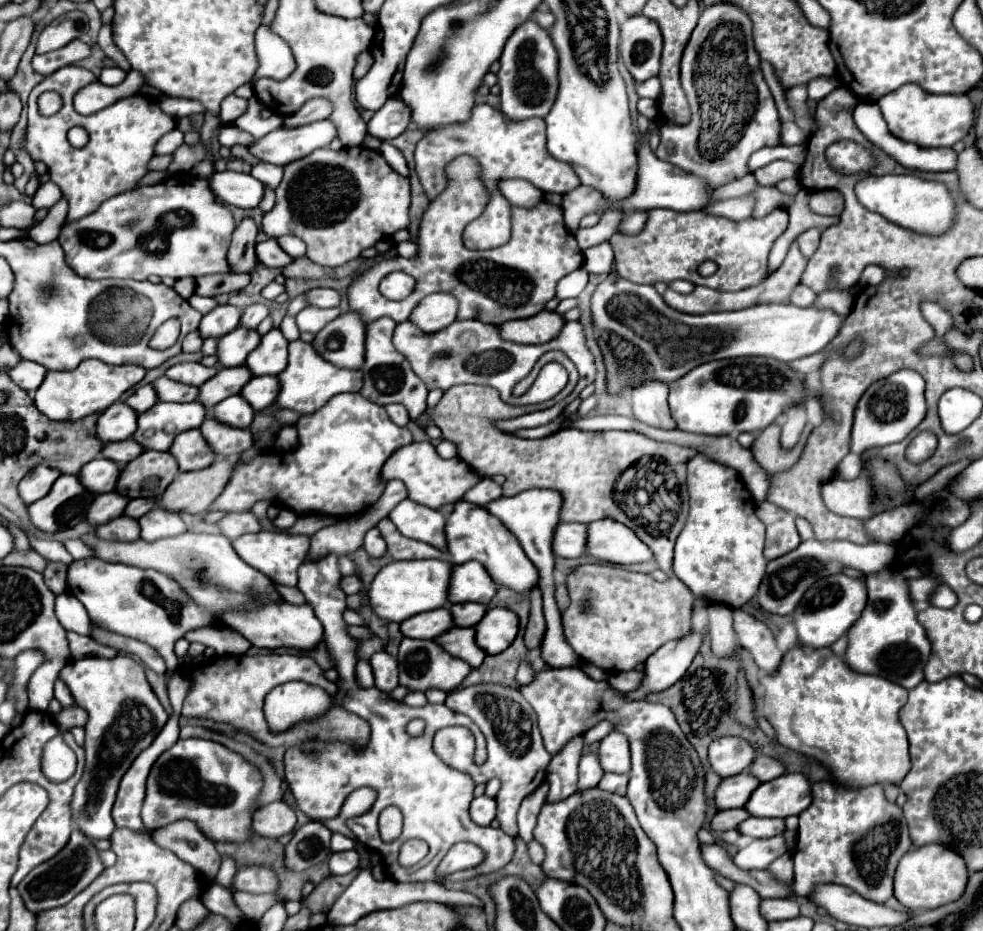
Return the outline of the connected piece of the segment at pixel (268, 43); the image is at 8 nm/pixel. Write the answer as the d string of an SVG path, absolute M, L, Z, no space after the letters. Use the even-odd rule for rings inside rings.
M266 25L256 31L256 55L258 55L258 69L256 75L250 79L250 87L256 85L256 79L270 77L282 80L294 71L294 57L290 47L274 35Z

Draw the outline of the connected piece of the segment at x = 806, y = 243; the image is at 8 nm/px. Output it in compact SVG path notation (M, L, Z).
M812 227L812 229L808 229L806 233L800 233L798 239L796 239L796 243L798 243L800 251L802 251L806 257L812 257L814 251L818 249L818 243L820 243L820 229Z

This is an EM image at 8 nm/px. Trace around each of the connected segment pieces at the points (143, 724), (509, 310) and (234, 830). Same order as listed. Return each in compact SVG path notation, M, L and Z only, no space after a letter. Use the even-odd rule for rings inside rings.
M128 655L114 659L84 657L68 661L60 671L60 679L72 691L76 705L88 713L86 729L86 767L72 795L72 821L78 831L90 839L108 839L116 829L112 821L112 805L122 775L130 763L144 751L168 721L168 713L150 689L144 669Z
M468 155L454 159L446 167L450 175L448 187L440 197L432 199L420 221L416 245L418 255L412 259L394 255L374 263L368 271L352 279L348 287L350 311L362 315L364 323L380 317L390 317L396 323L406 321L412 309L432 293L450 293L458 299L456 319L480 319L482 323L502 323L508 319L524 319L540 313L544 305L554 297L556 283L582 267L582 251L576 245L576 237L564 225L560 205L548 201L540 203L532 211L512 207L512 237L506 245L492 251L470 251L462 243L462 229L482 213L489 201L489 194L480 183L480 166ZM392 271L404 271L416 279L416 287L408 299L400 303L388 301L380 295L378 283Z
M178 739L150 769L142 821L148 831L154 831L178 819L192 819L214 841L244 841L252 827L252 805L260 787L260 771L240 755L206 739Z

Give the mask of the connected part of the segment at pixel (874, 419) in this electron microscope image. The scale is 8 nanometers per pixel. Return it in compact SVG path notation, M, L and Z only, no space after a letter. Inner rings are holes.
M900 369L886 379L876 381L870 389L862 395L854 411L854 427L852 427L852 443L850 455L838 465L838 477L842 479L856 479L860 475L860 453L870 447L884 447L902 441L926 415L924 403L924 379L920 373L912 369Z

